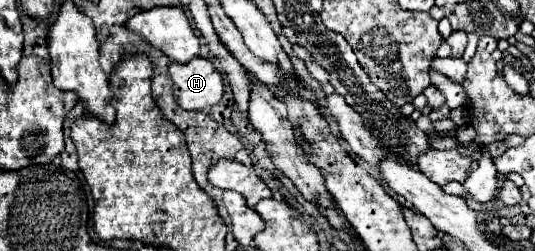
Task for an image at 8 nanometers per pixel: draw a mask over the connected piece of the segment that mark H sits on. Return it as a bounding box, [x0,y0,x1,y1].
[169,57,223,111]

